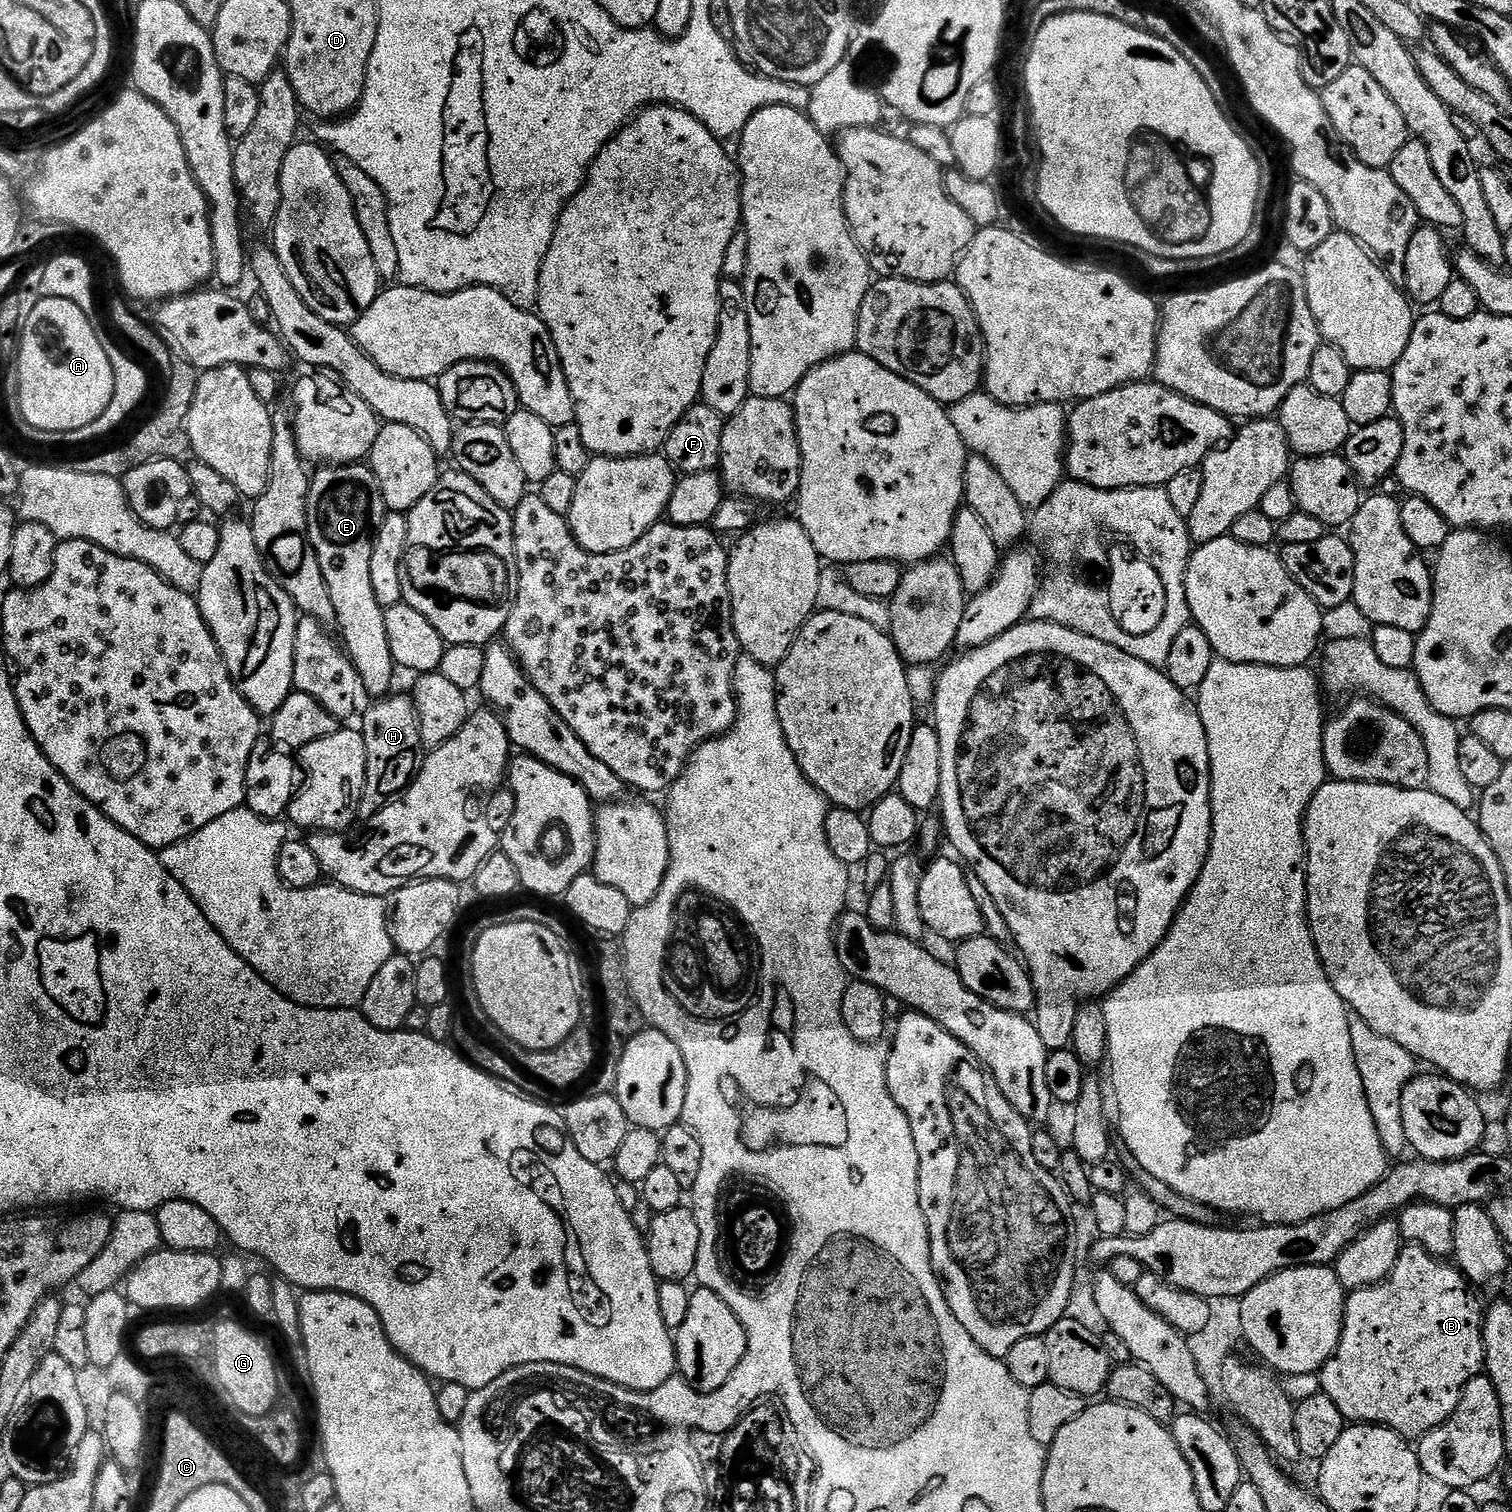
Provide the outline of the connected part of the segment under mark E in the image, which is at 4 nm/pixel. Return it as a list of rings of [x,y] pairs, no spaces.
[[[364,462],[324,466],[319,471],[308,486],[308,541],[314,546],[318,566],[322,566],[326,590],[330,590],[330,602],[334,602],[334,624],[340,627],[338,636],[352,659],[360,687],[372,698],[383,698],[393,691],[392,679],[398,666],[390,654],[390,638],[386,638],[384,609],[374,598],[370,582],[372,543],[386,515],[382,490]]]

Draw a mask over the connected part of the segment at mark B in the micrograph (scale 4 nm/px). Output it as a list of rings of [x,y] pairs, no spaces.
[[[1401,1247],[1394,1270],[1381,1284],[1347,1293],[1344,1329],[1336,1353],[1318,1373],[1321,1393],[1338,1406],[1345,1421],[1381,1424],[1405,1438],[1433,1432],[1454,1414],[1466,1382],[1481,1375],[1484,1366],[1484,1312],[1475,1294],[1459,1268],[1430,1255],[1425,1248]]]

